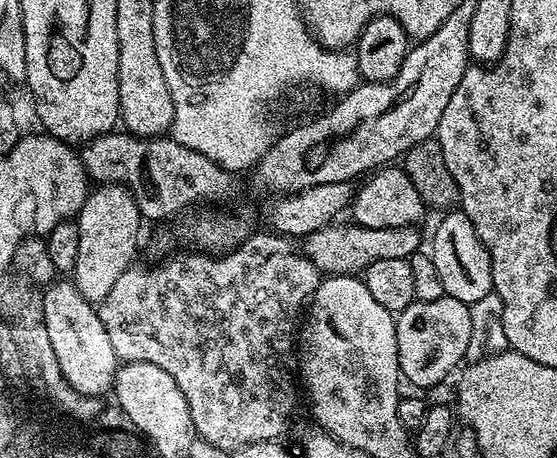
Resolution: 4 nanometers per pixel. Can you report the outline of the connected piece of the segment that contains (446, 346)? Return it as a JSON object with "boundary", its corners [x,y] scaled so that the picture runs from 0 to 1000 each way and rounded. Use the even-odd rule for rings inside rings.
{"boundary":[[[797,644],[794,651],[786,651],[779,659],[758,659],[756,655],[747,655],[741,659],[734,672],[716,683],[711,690],[711,736],[715,738],[715,790],[718,793],[718,817],[727,832],[732,830],[747,847],[759,847],[759,852],[770,852],[783,841],[795,841],[804,828],[803,821],[810,817],[811,810],[817,814],[820,810],[819,793],[828,793],[833,786],[833,775],[837,773],[837,755],[844,755],[844,677],[838,664],[822,659],[815,651]]]}

